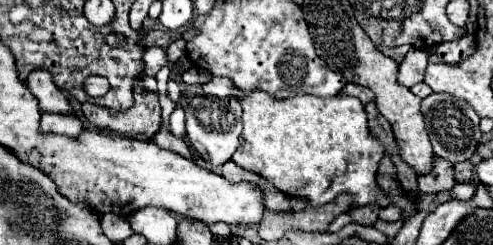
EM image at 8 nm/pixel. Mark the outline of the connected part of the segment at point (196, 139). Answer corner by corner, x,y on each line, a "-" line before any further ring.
181,96
179,106
185,110
185,134
191,150
211,166
221,166
231,160
233,152
239,148
239,136
243,130
241,104
233,96

